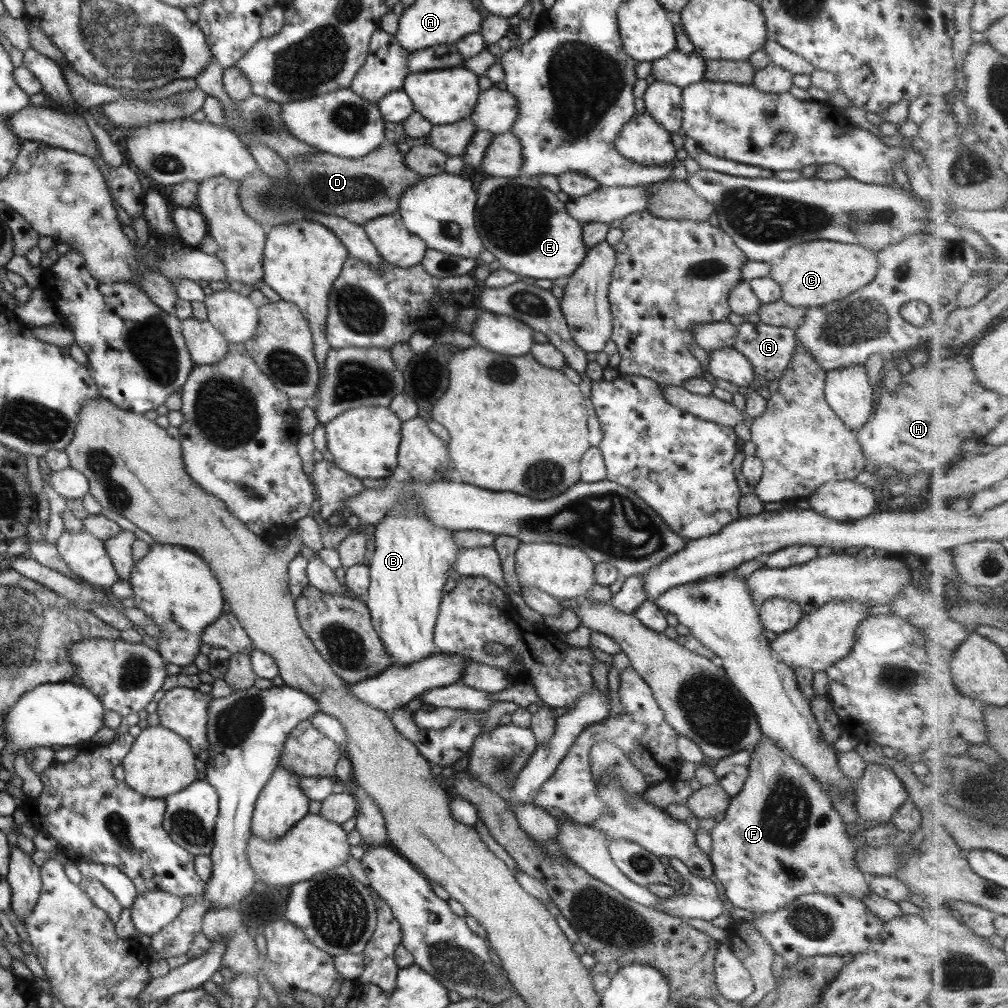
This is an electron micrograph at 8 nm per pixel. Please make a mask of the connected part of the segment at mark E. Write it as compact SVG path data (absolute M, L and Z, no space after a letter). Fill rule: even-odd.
M524 172L511 178L483 179L476 188L474 207L474 225L482 248L491 252L504 270L519 278L547 279L558 283L571 276L585 258L587 250L581 240L581 223L567 214L564 203L560 202L555 194L543 188L536 179L526 176Z

